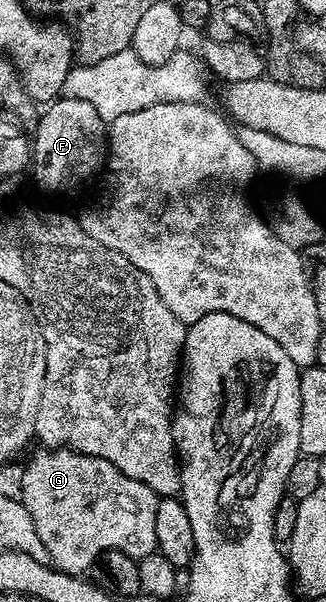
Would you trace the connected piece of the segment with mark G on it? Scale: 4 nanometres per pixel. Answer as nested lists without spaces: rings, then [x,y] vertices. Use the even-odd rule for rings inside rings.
[[[69,447],[61,449],[52,449],[49,451],[41,451],[30,462],[27,463],[26,469],[21,470],[22,488],[20,490],[20,500],[23,507],[28,511],[28,515],[32,515],[32,523],[36,527],[36,535],[40,535],[40,543],[44,543],[46,548],[46,557],[52,562],[53,568],[61,569],[64,573],[72,573],[82,575],[93,566],[98,560],[98,556],[104,551],[124,551],[124,555],[135,559],[146,557],[157,550],[156,543],[156,511],[158,510],[159,496],[153,493],[149,487],[142,481],[132,479],[128,475],[124,475],[112,463],[108,463],[108,459],[100,459],[99,457],[87,457],[84,453],[76,453]]]

